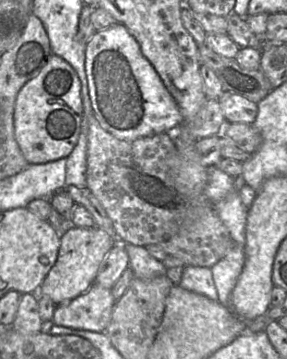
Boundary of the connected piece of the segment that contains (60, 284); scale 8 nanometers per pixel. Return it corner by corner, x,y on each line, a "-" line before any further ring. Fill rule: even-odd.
71,228
61,235
58,257
39,287
37,295
48,296
55,305
64,304
86,292
96,281
99,267
118,239
112,238
102,229

